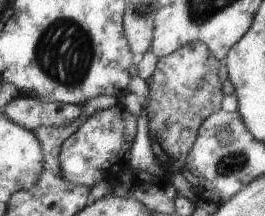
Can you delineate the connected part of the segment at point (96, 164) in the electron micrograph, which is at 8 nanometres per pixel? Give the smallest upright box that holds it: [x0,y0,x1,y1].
[61,102,137,189]

